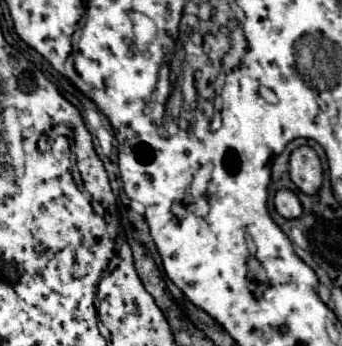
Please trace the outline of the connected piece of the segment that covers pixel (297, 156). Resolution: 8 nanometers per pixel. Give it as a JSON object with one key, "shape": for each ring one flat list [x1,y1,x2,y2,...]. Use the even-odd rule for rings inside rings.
{"shape":[[307,145,295,149,289,157,289,175,305,195,315,195,323,181,323,169,317,153]]}

